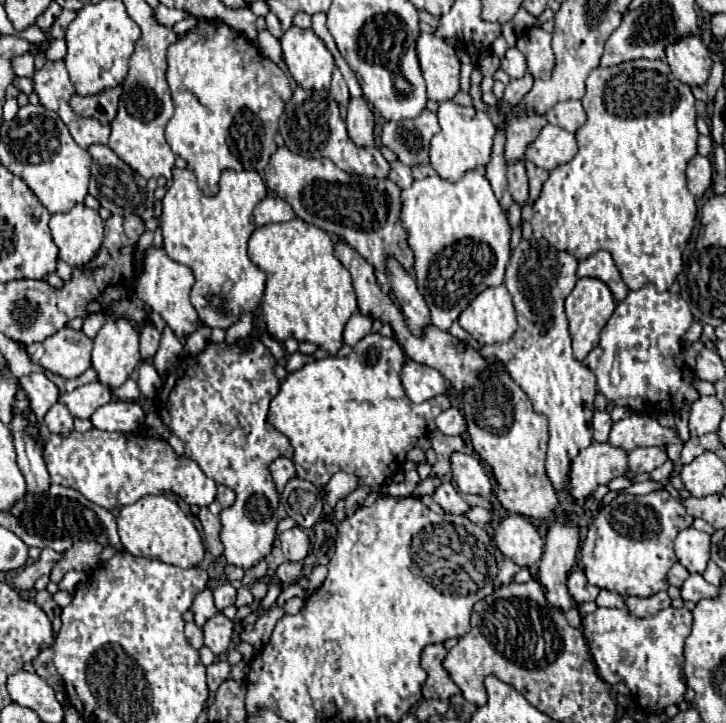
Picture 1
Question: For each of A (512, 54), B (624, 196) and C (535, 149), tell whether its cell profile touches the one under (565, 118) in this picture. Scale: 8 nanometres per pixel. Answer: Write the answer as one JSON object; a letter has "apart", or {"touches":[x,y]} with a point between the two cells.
{"A":"apart","B":{"touches":[585,115]},"C":{"touches":[563,128]}}

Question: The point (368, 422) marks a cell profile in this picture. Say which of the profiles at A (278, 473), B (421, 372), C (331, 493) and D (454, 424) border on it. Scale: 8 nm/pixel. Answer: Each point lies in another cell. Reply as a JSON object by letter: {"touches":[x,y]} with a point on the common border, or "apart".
{"A":{"touches":[294,467]},"B":{"touches":[405,391]},"C":{"touches":[347,472]},"D":{"touches":[439,413]}}

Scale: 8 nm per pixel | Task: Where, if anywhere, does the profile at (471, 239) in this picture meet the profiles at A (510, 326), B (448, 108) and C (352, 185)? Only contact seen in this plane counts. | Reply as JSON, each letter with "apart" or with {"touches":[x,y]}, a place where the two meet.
{"A":{"touches":[476,297]},"B":{"touches":[453,181]},"C":{"touches":[406,232]}}

